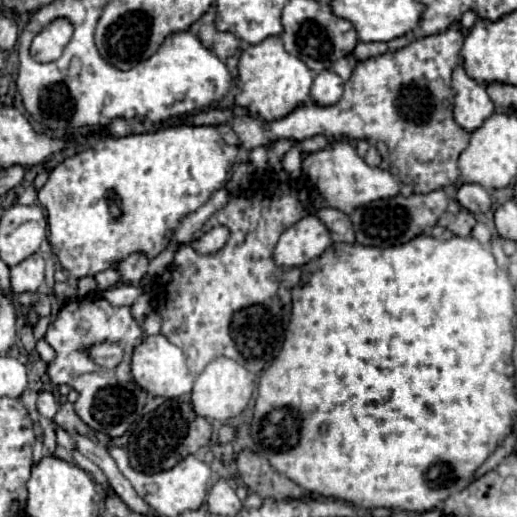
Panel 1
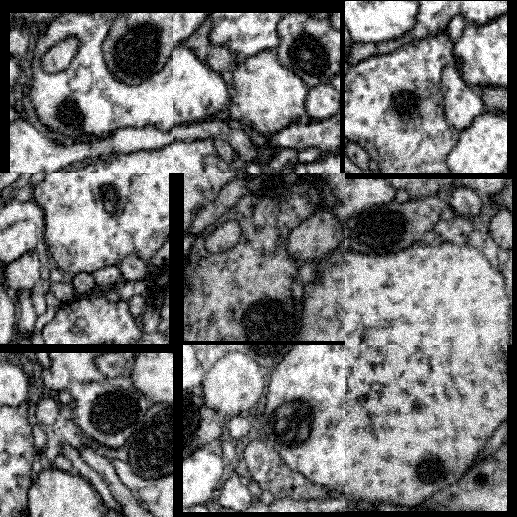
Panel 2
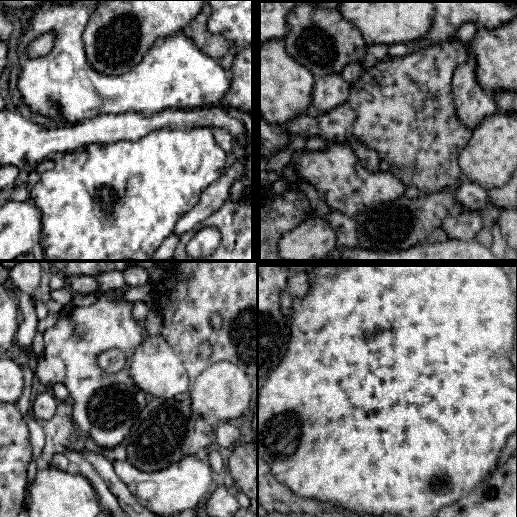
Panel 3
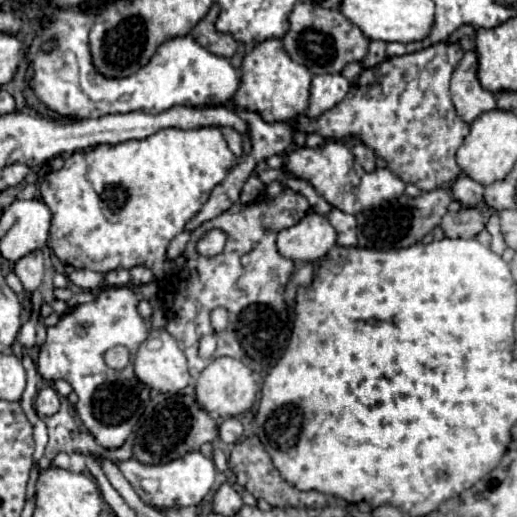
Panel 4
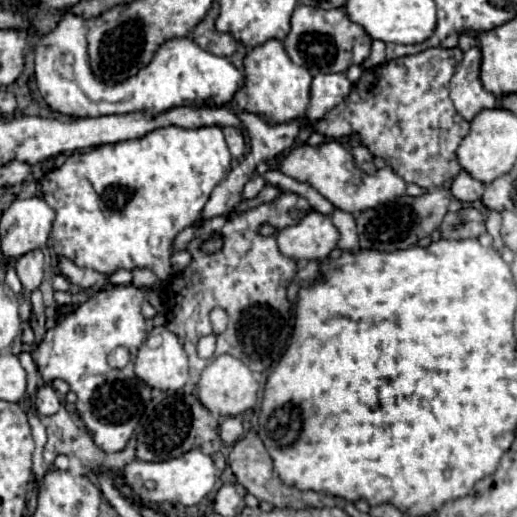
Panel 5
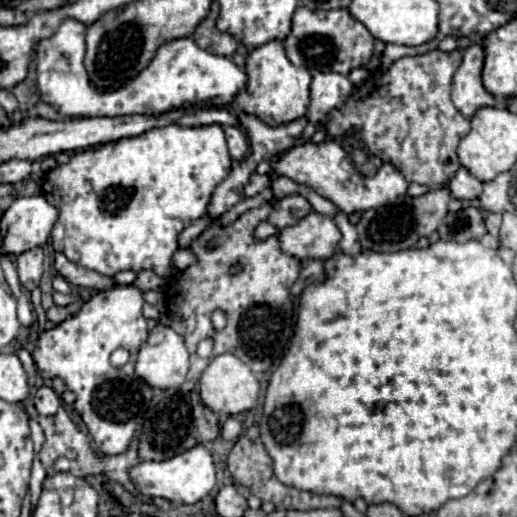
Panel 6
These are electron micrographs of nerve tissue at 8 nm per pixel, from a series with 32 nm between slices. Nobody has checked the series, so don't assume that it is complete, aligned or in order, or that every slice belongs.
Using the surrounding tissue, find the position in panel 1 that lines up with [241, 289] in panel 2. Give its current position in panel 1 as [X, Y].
[230, 293]

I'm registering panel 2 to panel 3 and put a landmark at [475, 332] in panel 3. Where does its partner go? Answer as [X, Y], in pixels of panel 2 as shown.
[470, 330]

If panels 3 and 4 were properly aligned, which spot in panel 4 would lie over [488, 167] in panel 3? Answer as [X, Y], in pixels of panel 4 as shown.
[486, 165]

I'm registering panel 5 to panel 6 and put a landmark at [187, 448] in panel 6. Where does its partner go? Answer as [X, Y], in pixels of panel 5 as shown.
[187, 448]

